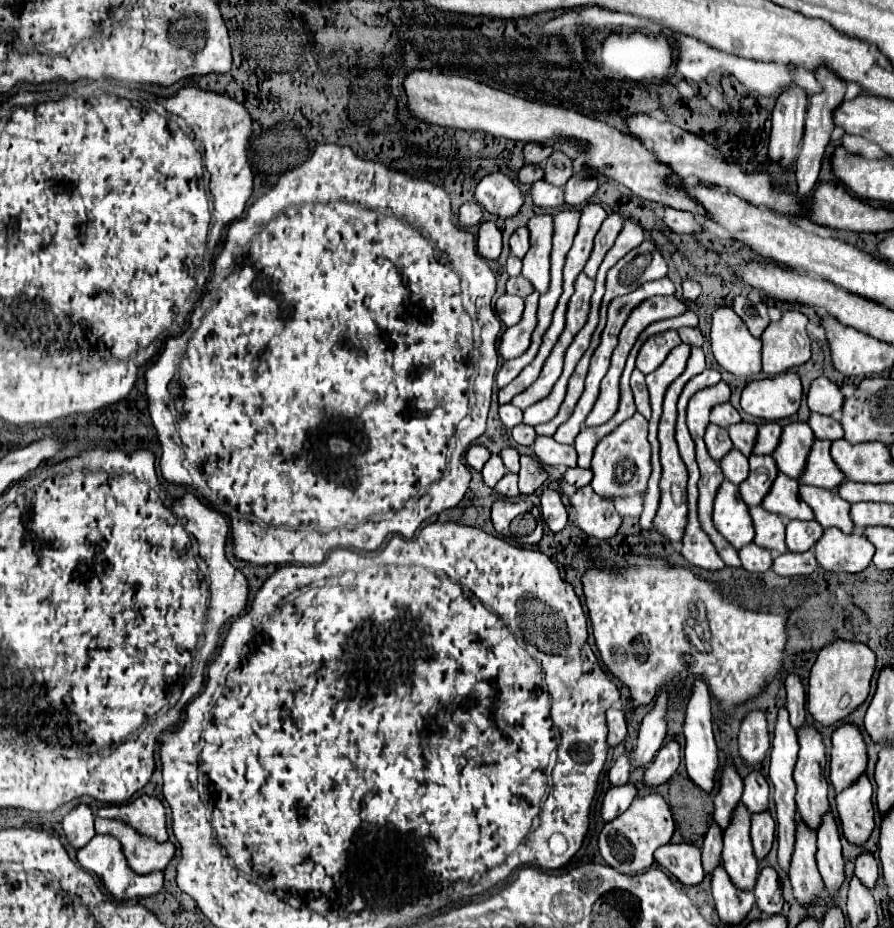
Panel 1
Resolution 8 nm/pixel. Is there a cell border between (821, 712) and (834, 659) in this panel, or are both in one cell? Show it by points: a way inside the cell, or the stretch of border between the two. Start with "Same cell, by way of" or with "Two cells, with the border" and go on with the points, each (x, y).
Same cell, by way of (825, 710)

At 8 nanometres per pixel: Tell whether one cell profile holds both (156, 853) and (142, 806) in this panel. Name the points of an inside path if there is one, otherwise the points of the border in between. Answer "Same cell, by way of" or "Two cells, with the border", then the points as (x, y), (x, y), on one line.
Two cells, with the border (97, 817), (121, 820), (123, 823), (131, 826), (138, 834), (150, 837), (152, 840), (157, 840), (157, 843), (168, 841)

